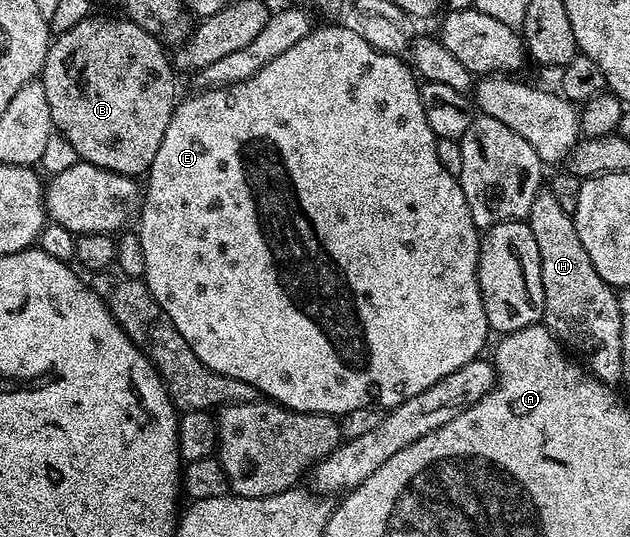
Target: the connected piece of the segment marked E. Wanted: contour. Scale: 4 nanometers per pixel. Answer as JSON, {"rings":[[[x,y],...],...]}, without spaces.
{"rings":[[[344,25],[338,27],[316,26],[308,35],[301,37],[297,45],[285,49],[281,57],[273,57],[269,65],[262,67],[253,77],[240,83],[230,83],[228,87],[213,87],[200,90],[199,95],[191,95],[187,100],[176,102],[173,117],[169,117],[169,129],[165,129],[165,138],[161,140],[161,149],[157,149],[157,157],[153,157],[151,170],[145,176],[145,192],[141,210],[137,216],[137,234],[145,257],[145,269],[142,280],[147,284],[149,293],[169,313],[169,321],[177,325],[177,333],[189,341],[193,353],[209,369],[221,373],[225,377],[237,377],[237,381],[249,381],[259,390],[260,396],[274,401],[280,407],[288,407],[291,411],[312,411],[314,415],[334,415],[342,417],[353,409],[390,409],[409,401],[409,397],[417,397],[417,393],[425,393],[429,385],[437,385],[441,377],[449,377],[449,373],[457,373],[461,365],[480,358],[484,354],[483,346],[487,343],[489,328],[485,309],[479,292],[479,245],[481,228],[473,221],[473,213],[469,209],[469,201],[465,201],[465,193],[461,189],[458,178],[451,175],[441,165],[441,157],[437,157],[437,140],[433,129],[429,129],[429,121],[425,121],[425,109],[421,105],[421,86],[414,70],[406,62],[403,63],[398,54],[378,51],[364,38],[357,36]]]}

